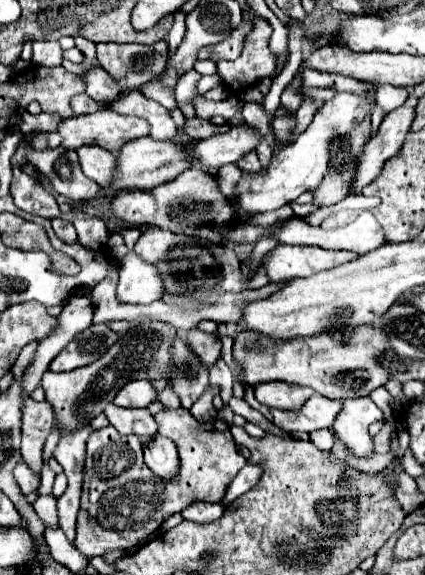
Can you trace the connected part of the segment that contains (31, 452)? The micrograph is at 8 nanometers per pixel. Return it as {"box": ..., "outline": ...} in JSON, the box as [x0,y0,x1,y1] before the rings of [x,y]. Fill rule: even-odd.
{"box":[22,399,54,479],"outline":[[[26,399],[24,415],[22,415],[22,461],[32,469],[32,473],[40,479],[42,471],[42,449],[44,441],[54,425],[54,409],[50,403],[38,403],[34,399]]]}

